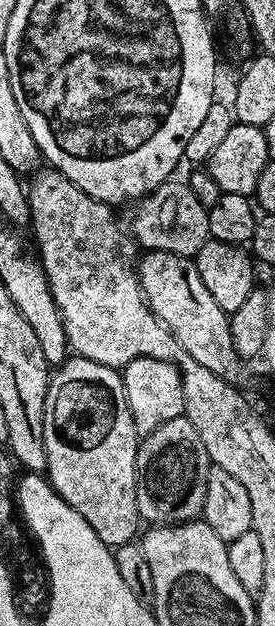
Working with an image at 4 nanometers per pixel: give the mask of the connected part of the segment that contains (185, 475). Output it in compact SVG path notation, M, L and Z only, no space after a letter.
M181 417L160 423L158 429L143 436L136 448L136 500L141 520L154 527L173 527L179 523L199 520L204 514L209 466L210 460L202 445L202 437L198 437L198 429L194 429L194 425L190 425L188 419Z

